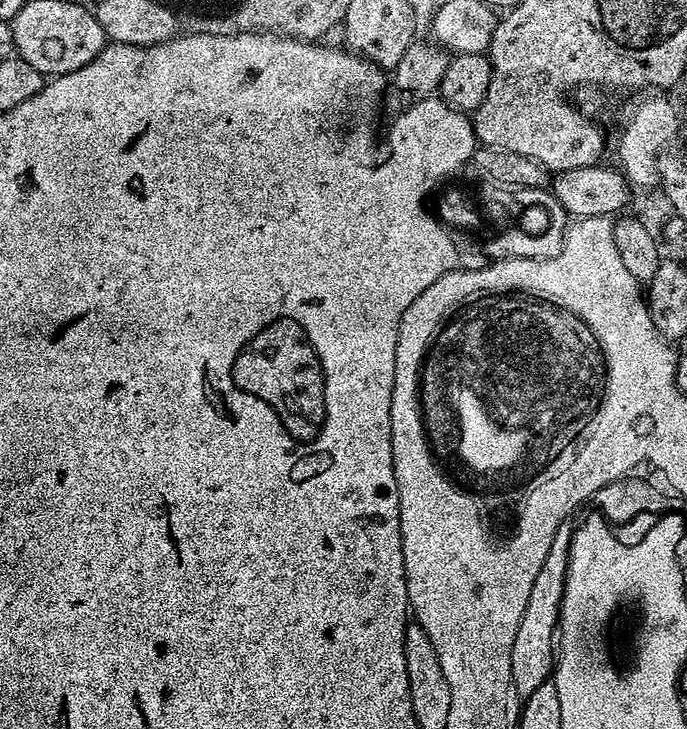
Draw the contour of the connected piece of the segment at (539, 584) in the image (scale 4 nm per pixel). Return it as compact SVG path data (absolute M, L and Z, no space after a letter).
M571 519L564 520L562 526L558 526L558 534L554 534L550 554L546 554L546 562L542 562L538 578L534 578L534 587L530 590L530 599L526 602L522 622L518 622L518 634L514 634L514 650L510 650L512 692L520 695L520 698L533 694L554 672L554 629L559 625L560 607L564 604L568 551L572 545L573 531L574 524Z

